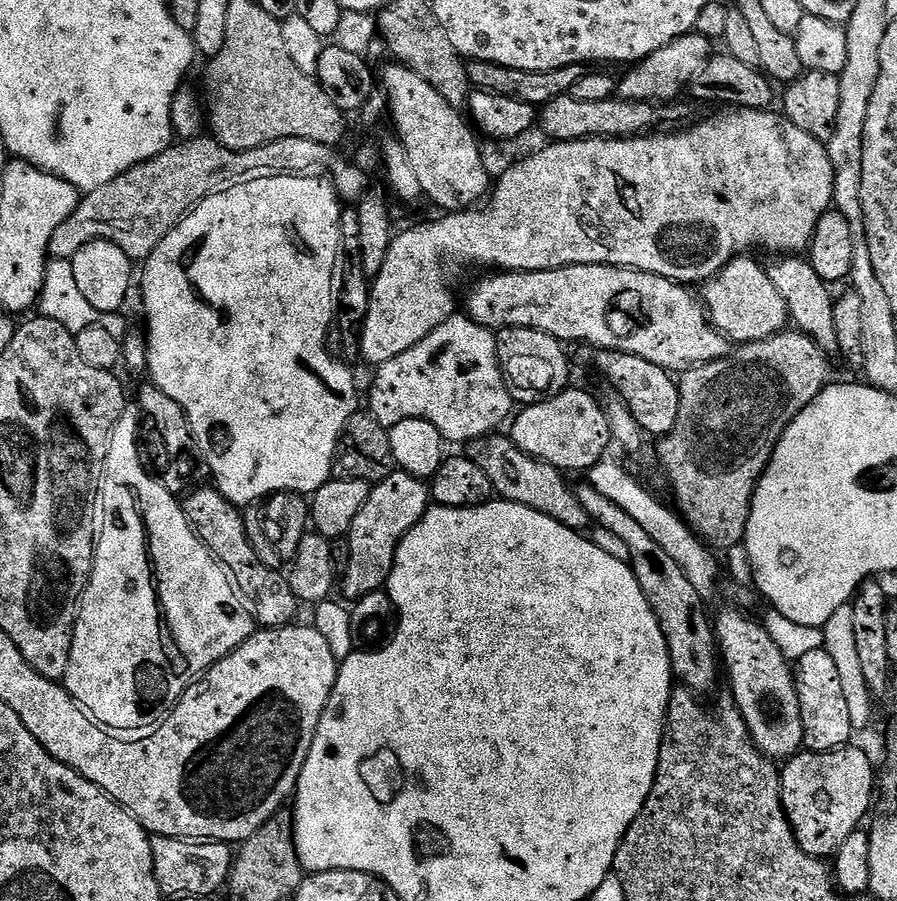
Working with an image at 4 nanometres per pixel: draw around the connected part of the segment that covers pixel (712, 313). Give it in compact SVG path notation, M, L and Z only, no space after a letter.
M745 254L731 260L720 275L712 277L702 288L702 303L712 327L737 345L753 344L756 340L777 336L790 324L786 298L782 298L774 282L770 282L767 267L752 258Z

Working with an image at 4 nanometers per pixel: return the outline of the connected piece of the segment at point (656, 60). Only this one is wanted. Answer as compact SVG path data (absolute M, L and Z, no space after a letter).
M689 34L679 36L674 42L662 46L654 54L639 61L635 66L627 69L628 73L618 80L618 96L622 100L633 100L643 104L656 104L657 102L672 102L680 91L687 89L692 79L708 65L714 55L713 41L705 36Z

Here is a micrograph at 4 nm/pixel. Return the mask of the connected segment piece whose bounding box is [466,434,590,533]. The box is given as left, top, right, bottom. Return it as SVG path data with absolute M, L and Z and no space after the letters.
M489 434L478 440L471 441L466 448L466 455L469 460L475 462L486 473L492 484L493 493L506 501L513 501L516 504L526 506L530 510L538 510L538 514L546 514L562 526L573 528L578 533L589 527L590 521L586 510L582 506L577 489L567 484L565 473L559 468L550 466L541 460L535 460L527 456L507 435Z

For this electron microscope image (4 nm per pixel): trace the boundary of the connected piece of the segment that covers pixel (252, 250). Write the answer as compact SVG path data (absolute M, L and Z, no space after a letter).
M319 175L279 176L278 178L258 178L258 182L235 184L222 194L206 198L190 215L143 261L144 268L144 312L148 315L146 339L148 341L148 371L151 383L170 394L188 419L192 436L196 439L196 450L201 461L208 463L212 471L214 487L231 504L245 506L255 500L278 492L298 492L311 494L325 482L333 479L334 465L338 459L338 449L344 434L344 427L358 411L356 405L356 380L352 372L343 364L343 359L335 360L328 349L328 331L334 320L334 258L340 252L340 214L342 201L336 194L331 179L319 180Z

